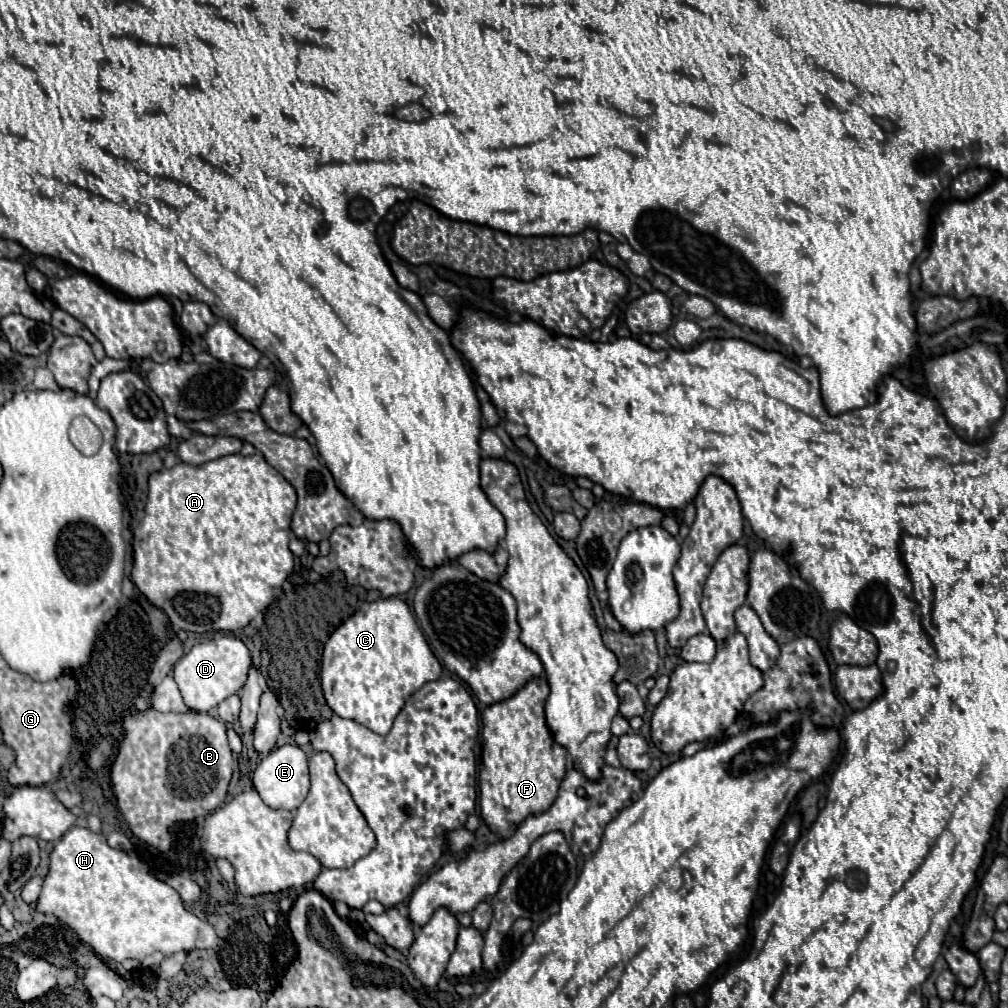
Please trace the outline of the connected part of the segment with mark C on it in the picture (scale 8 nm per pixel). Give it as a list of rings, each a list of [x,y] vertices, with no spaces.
[[[388,597],[380,601],[368,603],[364,609],[356,611],[352,617],[348,617],[326,641],[324,653],[322,653],[322,689],[324,689],[324,699],[328,707],[344,719],[354,719],[368,729],[386,735],[400,713],[400,709],[406,703],[406,697],[410,697],[414,691],[418,691],[424,683],[436,681],[440,677],[440,663],[430,651],[410,607],[398,599],[398,597]]]

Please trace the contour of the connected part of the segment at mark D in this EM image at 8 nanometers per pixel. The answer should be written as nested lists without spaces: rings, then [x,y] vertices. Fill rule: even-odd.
[[[218,635],[210,641],[196,643],[176,665],[174,665],[174,681],[182,693],[184,703],[200,713],[206,713],[214,709],[220,701],[224,701],[228,695],[234,695],[242,689],[248,667],[252,663],[250,651],[246,645],[234,637],[234,635]]]

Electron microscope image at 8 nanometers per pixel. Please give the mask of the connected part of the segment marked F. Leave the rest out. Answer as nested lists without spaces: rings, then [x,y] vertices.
[[[544,677],[528,681],[518,693],[510,699],[494,703],[482,711],[482,773],[486,781],[480,783],[480,815],[490,827],[500,827],[502,823],[518,827],[526,817],[544,813],[556,799],[560,783],[566,775],[566,759],[568,753],[560,747],[546,725],[544,717],[544,703],[550,693],[548,681]]]

